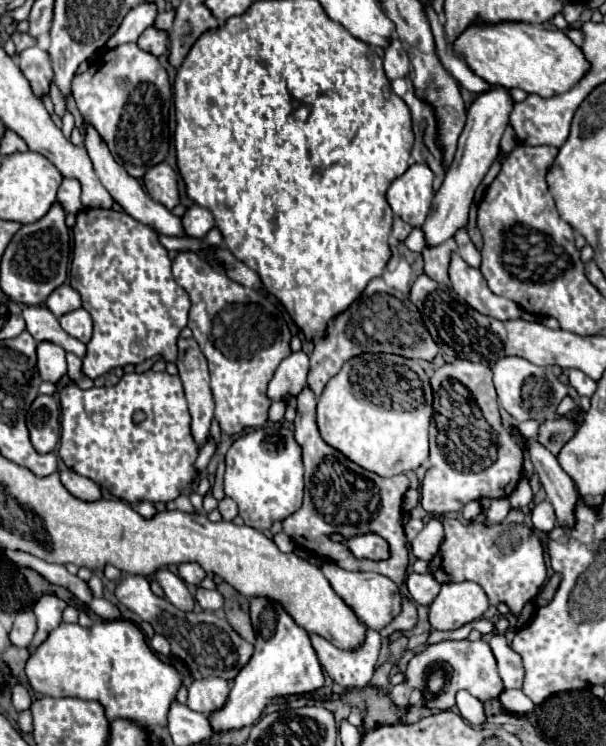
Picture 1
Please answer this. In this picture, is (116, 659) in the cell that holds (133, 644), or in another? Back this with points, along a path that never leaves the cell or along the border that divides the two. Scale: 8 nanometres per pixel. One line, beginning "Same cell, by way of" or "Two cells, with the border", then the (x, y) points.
Same cell, by way of (128, 654)

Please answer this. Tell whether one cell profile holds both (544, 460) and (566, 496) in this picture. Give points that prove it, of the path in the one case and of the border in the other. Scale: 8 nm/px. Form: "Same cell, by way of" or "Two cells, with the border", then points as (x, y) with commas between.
Same cell, by way of (554, 478)

